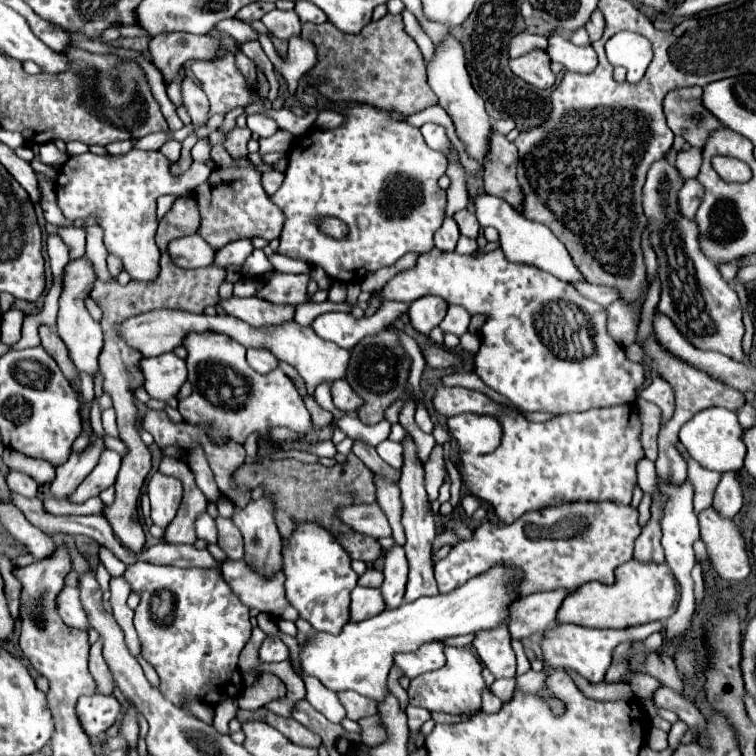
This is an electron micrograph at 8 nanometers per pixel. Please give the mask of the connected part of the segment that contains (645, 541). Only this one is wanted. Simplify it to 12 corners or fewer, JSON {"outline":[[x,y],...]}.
{"outline":[[658,503],[650,509],[650,523],[636,539],[634,557],[640,561],[664,561],[660,545]]}

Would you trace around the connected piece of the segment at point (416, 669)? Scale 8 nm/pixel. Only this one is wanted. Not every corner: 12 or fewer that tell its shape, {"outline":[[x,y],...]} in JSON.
{"outline":[[444,643],[398,653],[394,665],[410,679],[444,667]]}

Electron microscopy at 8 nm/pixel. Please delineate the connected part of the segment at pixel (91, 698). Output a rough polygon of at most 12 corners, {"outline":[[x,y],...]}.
{"outline":[[84,695],[76,707],[88,737],[120,717],[112,695]]}

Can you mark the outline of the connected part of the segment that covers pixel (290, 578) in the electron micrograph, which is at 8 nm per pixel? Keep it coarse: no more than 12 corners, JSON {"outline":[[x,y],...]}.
{"outline":[[314,523],[282,547],[286,599],[316,631],[350,621],[358,575]]}

